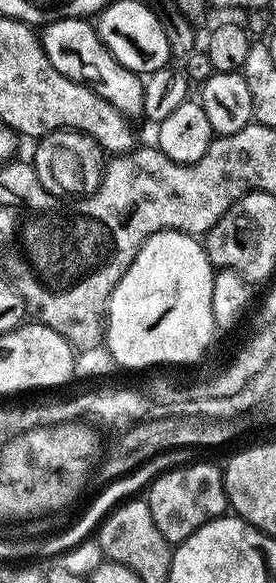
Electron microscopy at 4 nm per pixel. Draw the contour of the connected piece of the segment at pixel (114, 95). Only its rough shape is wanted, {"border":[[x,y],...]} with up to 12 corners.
{"border":[[88,19],[39,35],[59,74],[126,118],[144,113],[142,77],[117,61]]}

